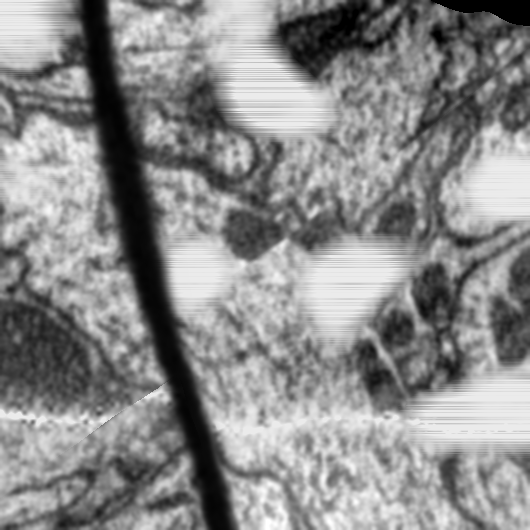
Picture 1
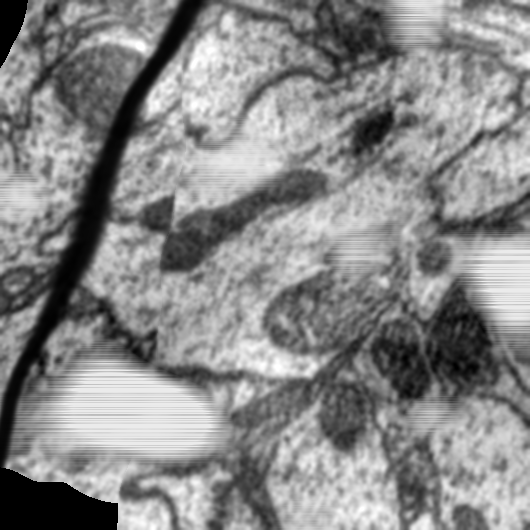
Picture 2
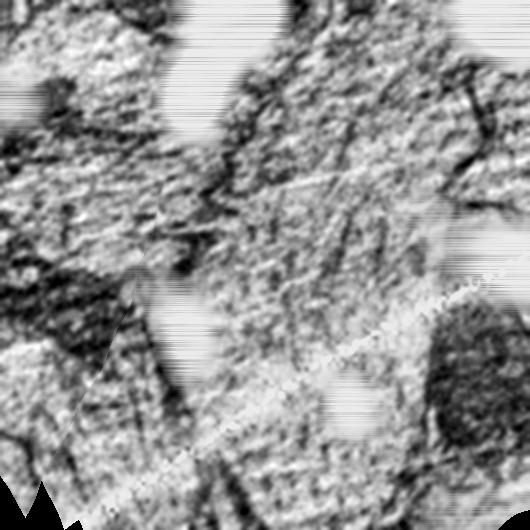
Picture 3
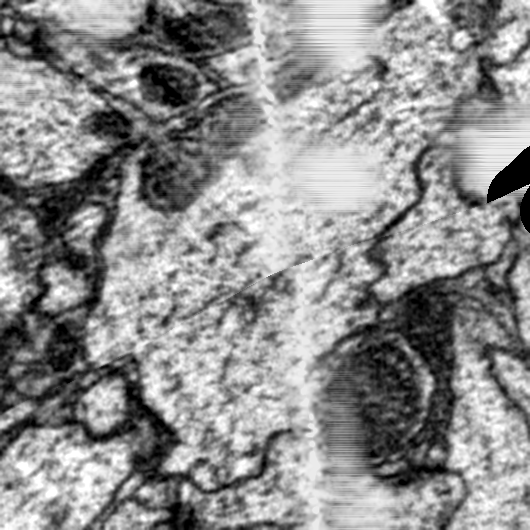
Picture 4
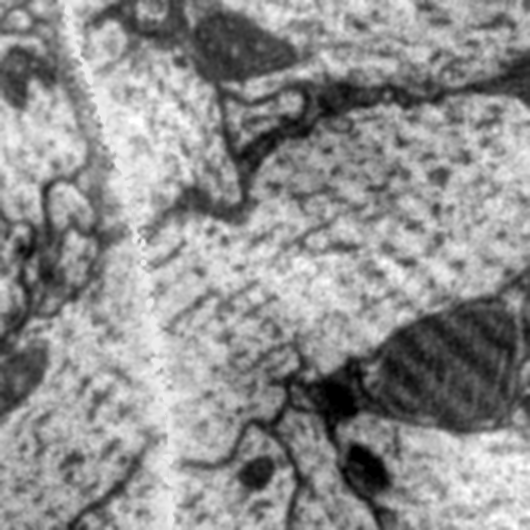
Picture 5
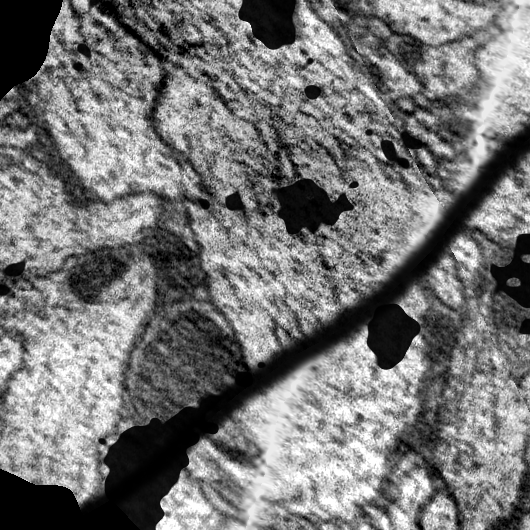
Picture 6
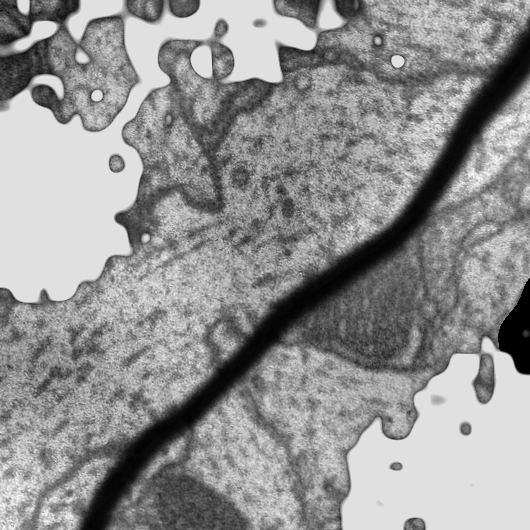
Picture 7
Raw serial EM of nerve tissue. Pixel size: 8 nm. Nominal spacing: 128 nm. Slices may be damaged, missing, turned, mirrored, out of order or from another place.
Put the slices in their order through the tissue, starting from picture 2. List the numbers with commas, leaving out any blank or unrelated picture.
2, 4, 1, 6, 3, 5, 7

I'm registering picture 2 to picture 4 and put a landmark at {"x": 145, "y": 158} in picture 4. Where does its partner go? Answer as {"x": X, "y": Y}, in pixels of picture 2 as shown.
{"x": 309, "y": 350}

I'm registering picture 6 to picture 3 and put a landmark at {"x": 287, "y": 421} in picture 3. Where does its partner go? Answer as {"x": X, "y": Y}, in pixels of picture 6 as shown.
{"x": 340, "y": 405}

